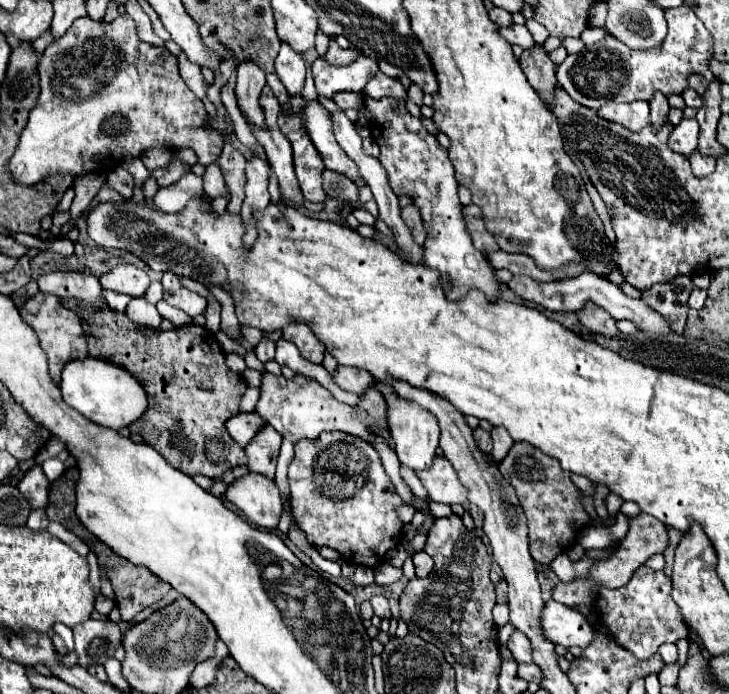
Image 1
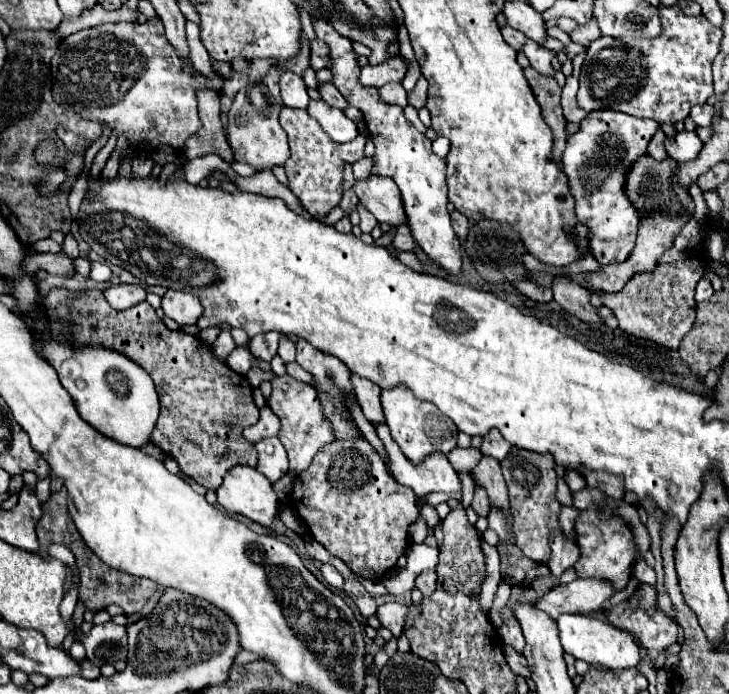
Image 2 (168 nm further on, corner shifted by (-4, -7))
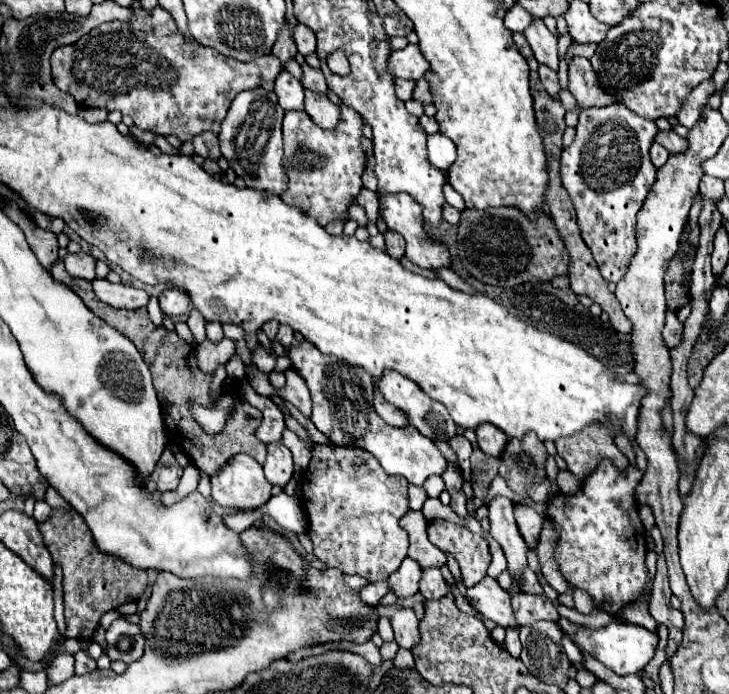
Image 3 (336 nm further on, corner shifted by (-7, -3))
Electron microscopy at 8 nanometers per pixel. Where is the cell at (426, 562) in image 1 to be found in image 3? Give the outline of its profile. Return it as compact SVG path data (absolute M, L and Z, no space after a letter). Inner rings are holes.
M426 569L422 573L422 579L420 579L420 593L424 595L426 601L430 599L442 599L444 595L450 593L440 569Z

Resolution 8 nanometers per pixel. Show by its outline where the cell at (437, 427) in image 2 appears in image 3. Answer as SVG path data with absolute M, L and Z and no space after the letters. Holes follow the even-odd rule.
M384 371L384 375L376 381L376 387L380 389L382 397L396 405L398 409L402 409L404 413L408 413L408 419L410 419L410 425L414 425L424 437L430 437L430 439L444 439L444 441L450 441L456 433L456 423L452 421L452 417L448 415L446 407L438 401L432 401L428 395L424 395L424 391L420 391L420 387L416 387L416 383L412 383L408 377L396 373L396 371Z

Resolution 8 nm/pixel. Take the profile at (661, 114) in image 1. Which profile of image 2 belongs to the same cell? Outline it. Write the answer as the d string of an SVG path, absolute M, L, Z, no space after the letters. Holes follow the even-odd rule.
M659 129L659 131L653 135L653 139L651 139L649 147L647 147L647 153L649 153L653 159L665 159L665 157L667 157L665 147L663 147L663 141L665 141L665 133L663 133L663 129Z

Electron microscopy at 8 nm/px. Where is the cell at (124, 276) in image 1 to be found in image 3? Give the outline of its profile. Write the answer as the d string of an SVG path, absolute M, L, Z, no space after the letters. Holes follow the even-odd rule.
M94 279L92 289L96 297L118 309L142 309L148 305L148 293L144 289L136 289L130 285L116 285L108 279Z

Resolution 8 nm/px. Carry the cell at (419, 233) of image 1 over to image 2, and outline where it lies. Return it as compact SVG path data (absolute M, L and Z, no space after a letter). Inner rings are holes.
M399 225L397 235L393 239L393 245L397 249L403 249L403 251L413 251L415 249L415 239L413 239L413 235L411 235L411 231L409 231L407 225Z

